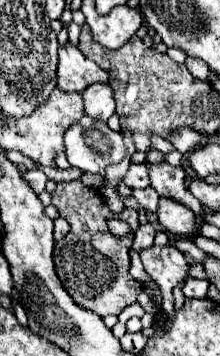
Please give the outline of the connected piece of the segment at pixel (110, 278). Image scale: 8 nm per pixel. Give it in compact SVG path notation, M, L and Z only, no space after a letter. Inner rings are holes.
M80 180L57 183L56 192L51 196L52 204L58 208L60 216L70 224L70 232L66 234L64 242L54 246L58 278L74 302L82 308L88 308L98 316L120 314L126 306L136 302L136 296L142 290L142 284L136 282L128 272L132 234L126 234L124 238L110 234L108 220L112 220L114 214L106 206L102 194L98 190L86 188Z

